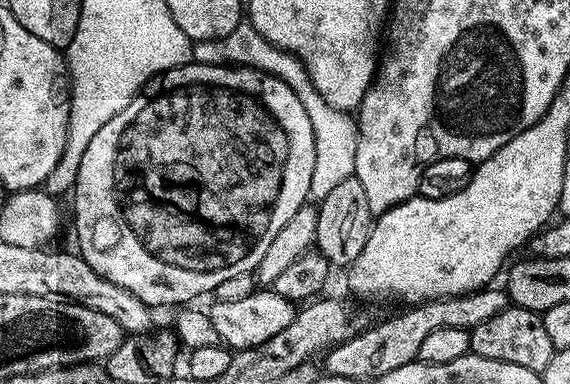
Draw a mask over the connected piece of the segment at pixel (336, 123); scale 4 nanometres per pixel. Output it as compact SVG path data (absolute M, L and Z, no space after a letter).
M256 42L252 48L252 56L260 60L259 67L277 76L306 106L306 114L310 114L310 124L314 130L316 139L316 157L314 158L314 178L310 178L310 196L313 201L319 202L338 186L338 182L346 182L356 171L356 155L358 154L358 142L360 141L360 129L357 121L347 112L339 112L334 106L330 106L318 94L318 90L312 84L308 71L304 69L304 63L291 52L284 52L281 48L274 48L270 44Z

